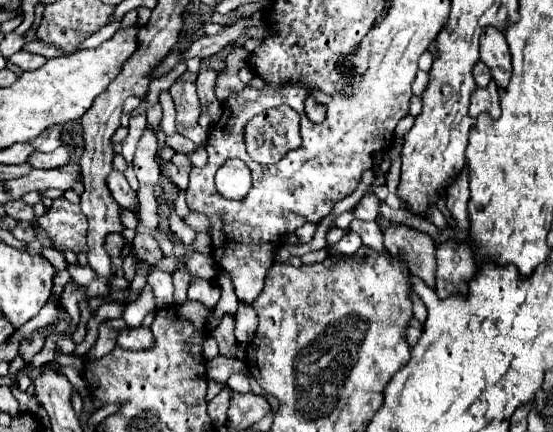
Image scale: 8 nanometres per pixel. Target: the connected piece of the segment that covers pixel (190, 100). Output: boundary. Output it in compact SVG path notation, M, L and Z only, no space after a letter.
M185 72L171 88L169 94L173 96L175 108L177 108L177 124L183 128L195 128L199 126L201 116L201 102L195 92L195 78L197 74Z

